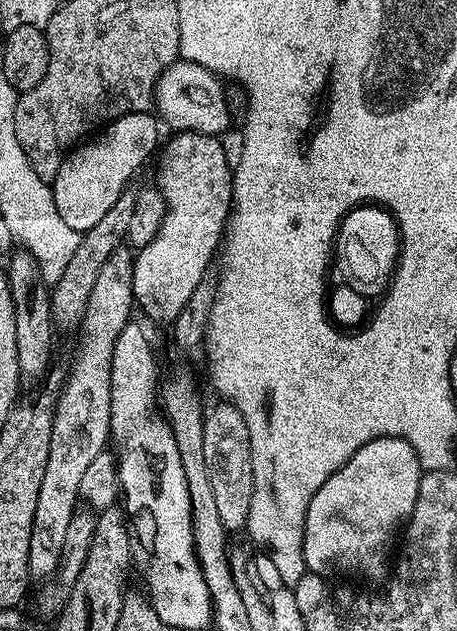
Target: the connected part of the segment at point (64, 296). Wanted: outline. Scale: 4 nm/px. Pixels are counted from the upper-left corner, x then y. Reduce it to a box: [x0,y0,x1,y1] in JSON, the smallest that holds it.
[50,188,136,331]

